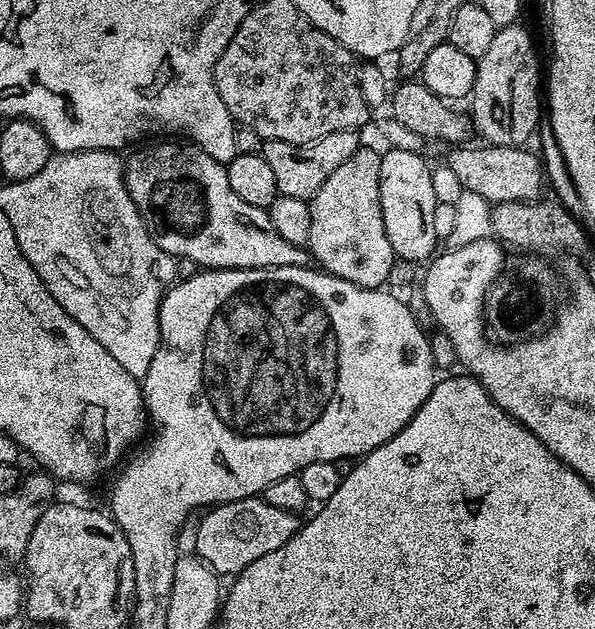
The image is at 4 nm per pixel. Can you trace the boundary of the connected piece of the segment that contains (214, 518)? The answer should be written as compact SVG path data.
M264 498L240 499L214 506L206 510L197 527L197 550L195 555L221 577L236 577L259 557L275 553L287 545L301 528L302 520L292 511L276 508Z

